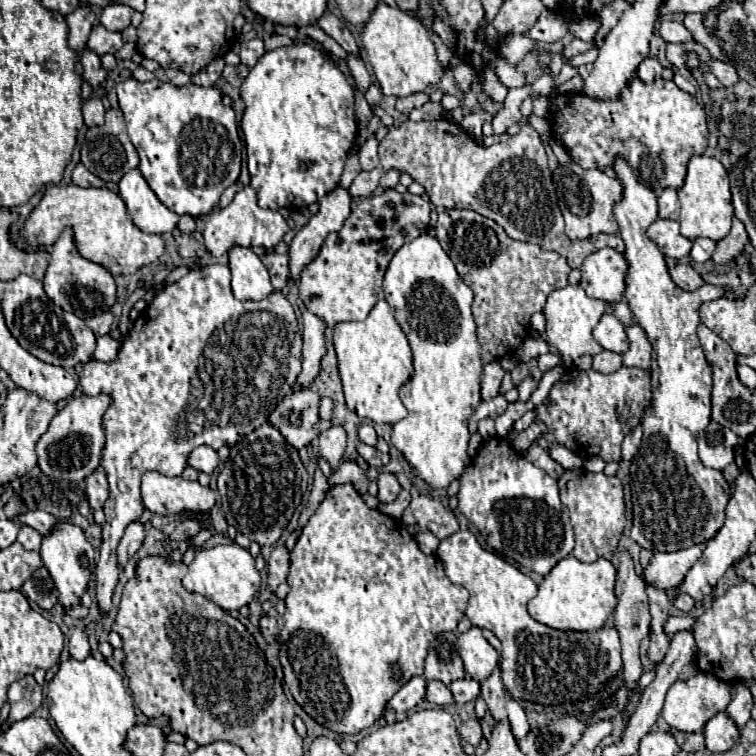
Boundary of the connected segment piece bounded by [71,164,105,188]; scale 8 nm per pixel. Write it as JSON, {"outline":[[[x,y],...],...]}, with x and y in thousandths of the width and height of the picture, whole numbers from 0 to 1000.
{"outline":[[[102,217],[102,220],[99,220],[94,235],[97,235],[97,243],[102,243],[102,246],[107,246],[107,249],[120,249],[120,246],[134,249],[134,246],[139,246],[139,241],[131,238],[128,233],[123,233],[110,217]]]}

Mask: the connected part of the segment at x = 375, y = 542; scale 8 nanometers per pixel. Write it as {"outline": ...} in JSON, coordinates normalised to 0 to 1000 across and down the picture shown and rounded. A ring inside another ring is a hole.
{"outline":[[[448,640],[448,643],[435,646],[430,661],[419,672],[419,677],[409,685],[409,690],[401,698],[390,725],[385,728],[385,754],[382,754],[382,762],[380,762],[380,772],[385,775],[385,783],[377,791],[380,807],[374,812],[374,831],[372,831],[372,839],[369,839],[369,868],[372,868],[374,892],[377,892],[377,907],[385,913],[390,929],[419,958],[425,958],[425,960],[430,960],[440,968],[451,968],[451,971],[472,971],[472,968],[493,960],[496,952],[509,942],[509,934],[512,934],[515,923],[530,907],[536,907],[546,894],[560,894],[560,873],[565,868],[567,849],[586,833],[604,833],[604,823],[612,817],[618,791],[620,791],[620,783],[612,775],[604,778],[589,762],[586,746],[578,735],[560,733],[554,728],[552,717],[546,714],[546,709],[538,704],[538,698],[528,688],[501,677],[499,672],[488,672],[464,640]]]}

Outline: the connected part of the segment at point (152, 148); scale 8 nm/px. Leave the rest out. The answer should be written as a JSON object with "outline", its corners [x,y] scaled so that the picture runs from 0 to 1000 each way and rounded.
{"outline":[[[171,103],[155,114],[155,127],[171,183],[187,209],[184,225],[205,259],[237,286],[250,283],[261,288],[276,283],[290,270],[295,251],[313,241],[319,222],[321,190],[316,185],[313,156],[308,143],[295,140],[295,122],[284,114],[231,114],[208,103],[200,108],[181,108],[179,103]]]}

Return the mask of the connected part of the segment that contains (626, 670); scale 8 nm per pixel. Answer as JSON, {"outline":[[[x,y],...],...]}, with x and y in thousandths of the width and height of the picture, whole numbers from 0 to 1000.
{"outline":[[[821,728],[819,733],[819,751],[816,751],[816,762],[821,770],[821,778],[824,778],[824,786],[819,791],[819,799],[813,804],[813,828],[816,828],[816,836],[821,841],[821,852],[824,852],[824,899],[840,910],[840,902],[845,899],[848,889],[851,889],[851,881],[848,881],[848,873],[845,873],[845,852],[848,847],[858,839],[858,823],[861,823],[861,812],[858,812],[858,796],[856,796],[856,783],[853,783],[853,770],[848,762],[840,759],[840,751],[837,751],[837,741],[835,741],[835,733],[829,728]]]}

